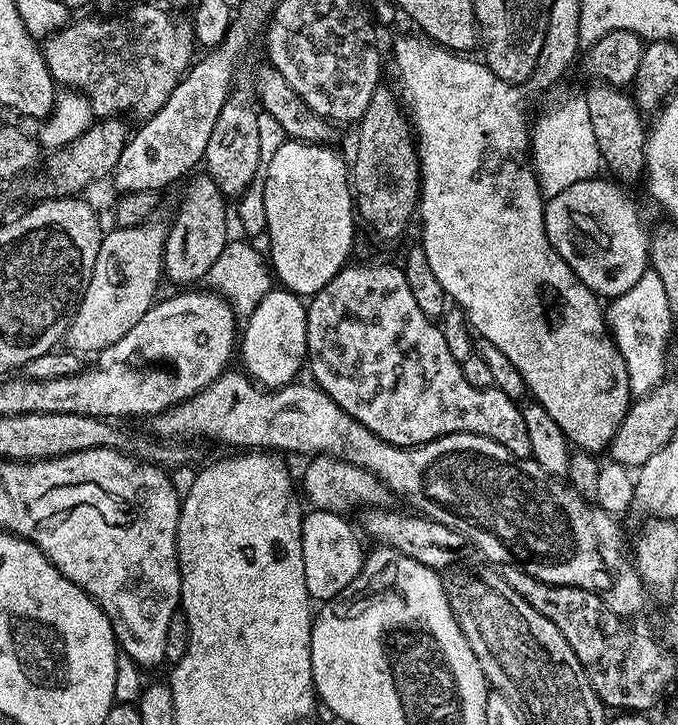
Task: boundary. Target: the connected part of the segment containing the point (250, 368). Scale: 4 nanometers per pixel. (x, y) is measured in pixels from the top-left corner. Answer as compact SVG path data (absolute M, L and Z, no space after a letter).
M272 288L262 302L247 317L242 340L242 358L245 371L268 388L287 387L297 374L302 360L307 357L307 307L303 299L285 288Z

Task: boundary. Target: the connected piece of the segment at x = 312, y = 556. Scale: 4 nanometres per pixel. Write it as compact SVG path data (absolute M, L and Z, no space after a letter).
M313 511L313 516L310 516L310 518L305 519L304 525L302 526L302 554L304 555L304 569L306 570L306 590L308 591L309 597L313 601L318 600L318 602L325 602L328 600L334 599L345 587L347 587L348 584L353 583L357 579L356 574L360 570L360 564L362 568L362 558L360 562L360 540L358 537L356 537L357 529L353 527L351 523L350 525L347 524L345 517L343 515L337 514L335 512L327 512L327 511Z

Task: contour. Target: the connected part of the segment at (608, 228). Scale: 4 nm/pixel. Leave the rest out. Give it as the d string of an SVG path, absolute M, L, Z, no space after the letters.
M600 179L578 181L557 197L548 198L544 205L544 225L554 250L568 263L570 270L574 270L580 283L595 292L597 297L611 298L630 290L630 286L634 286L634 282L638 282L638 278L645 272L649 263L650 240L644 237L640 229L638 213L628 208L628 204L624 204L624 196L616 192L616 183L611 179Z

